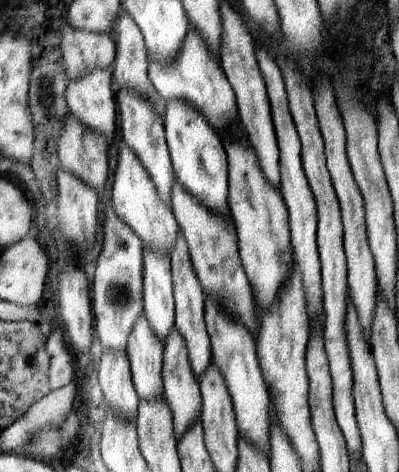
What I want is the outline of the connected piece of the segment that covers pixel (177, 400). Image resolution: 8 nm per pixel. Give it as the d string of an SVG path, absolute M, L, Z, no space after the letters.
M176 326L172 327L170 334L163 340L163 395L172 411L175 435L179 439L189 426L200 417L202 397L198 380L193 374L187 353L186 343Z

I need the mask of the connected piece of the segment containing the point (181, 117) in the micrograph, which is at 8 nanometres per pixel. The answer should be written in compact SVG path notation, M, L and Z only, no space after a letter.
M169 100L165 104L164 130L167 147L173 164L175 180L183 189L195 196L211 212L228 217L228 163L222 138L210 128L206 118L186 101Z

